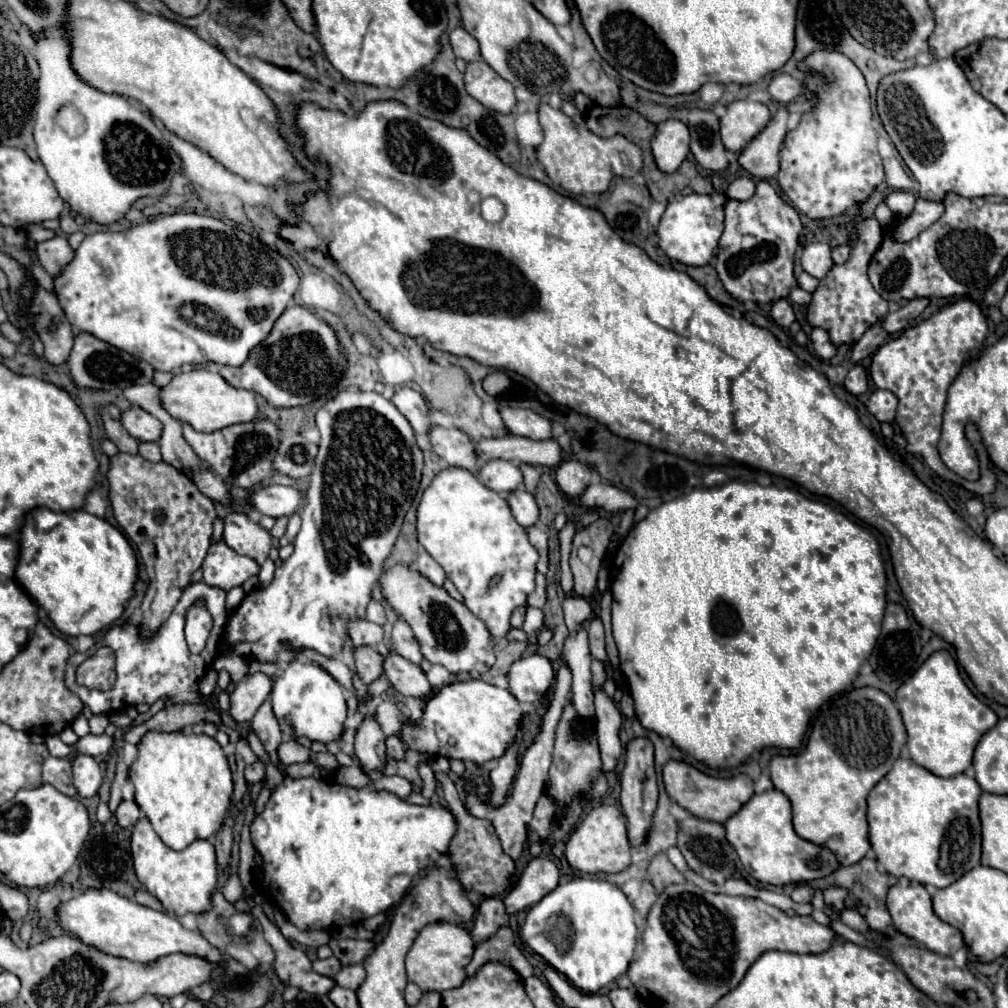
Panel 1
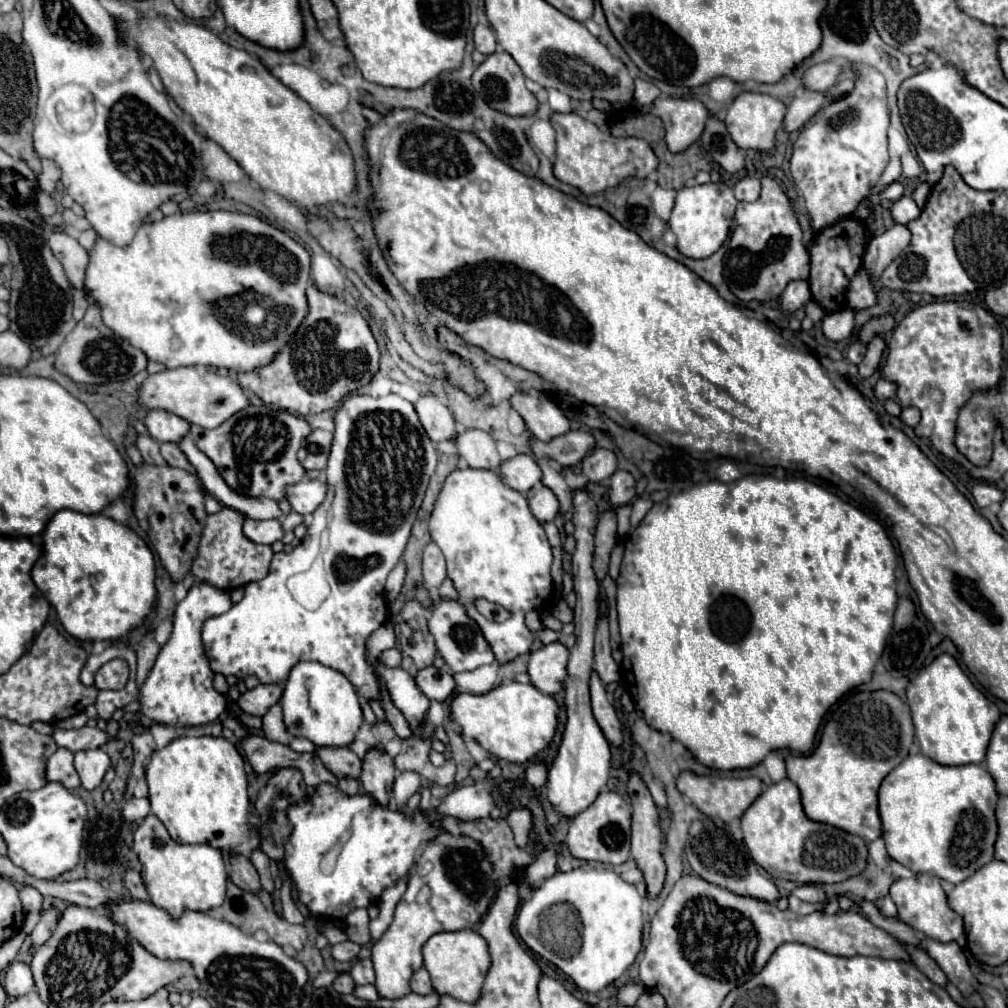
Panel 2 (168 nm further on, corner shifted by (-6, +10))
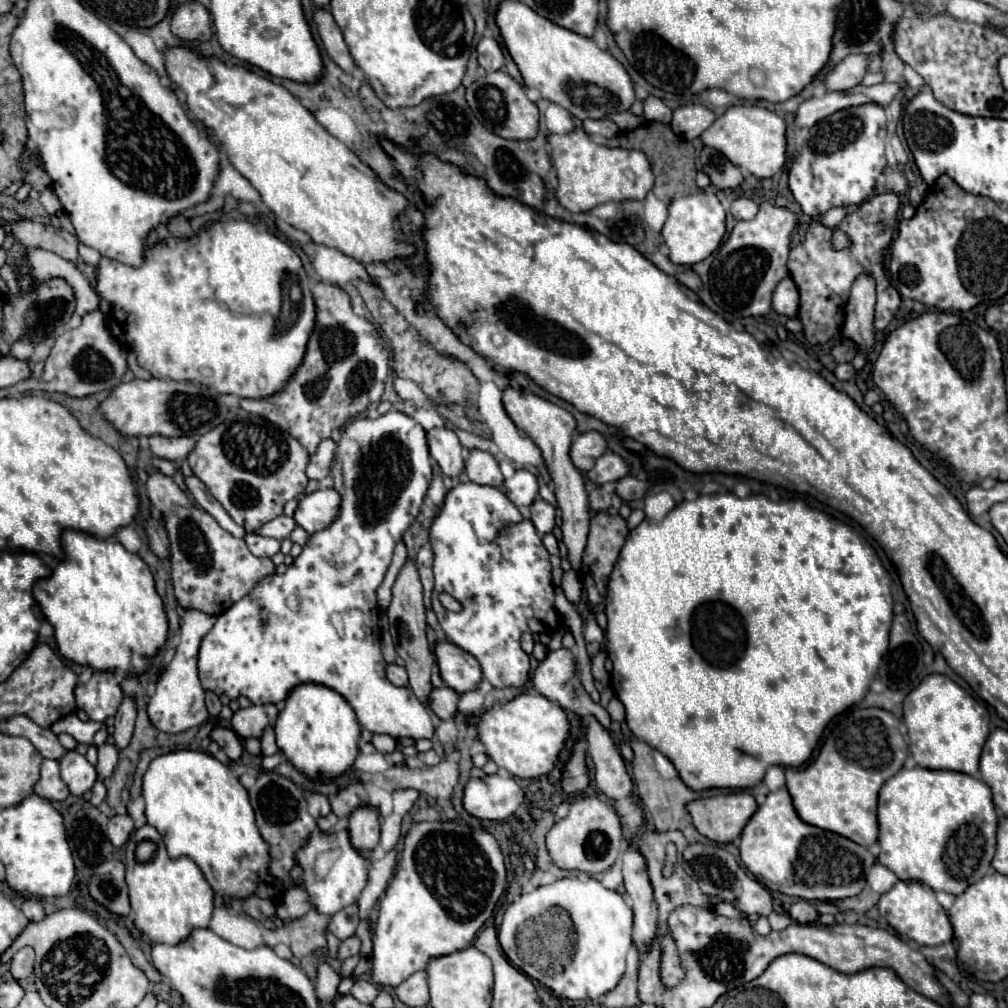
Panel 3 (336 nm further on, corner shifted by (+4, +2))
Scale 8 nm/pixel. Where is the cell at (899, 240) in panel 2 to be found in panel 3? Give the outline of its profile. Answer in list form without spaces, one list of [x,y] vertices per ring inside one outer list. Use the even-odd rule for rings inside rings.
[[[861,274],[851,288],[843,324],[843,336],[855,340],[855,344],[859,346],[859,354],[851,362],[855,370],[861,370],[865,366],[867,354],[873,350],[875,342],[873,314],[875,314],[875,282],[871,276]]]

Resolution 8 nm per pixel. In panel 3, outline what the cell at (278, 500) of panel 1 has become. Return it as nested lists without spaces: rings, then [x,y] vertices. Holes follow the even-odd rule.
[[[335,488],[329,490],[317,490],[313,494],[307,494],[297,510],[295,510],[295,522],[305,528],[309,534],[315,534],[319,530],[325,530],[331,526],[339,516],[341,496]]]

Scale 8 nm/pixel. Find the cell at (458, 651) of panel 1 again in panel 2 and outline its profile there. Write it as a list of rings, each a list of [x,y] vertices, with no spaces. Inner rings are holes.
[[[439,598],[439,602],[435,602],[431,608],[431,620],[427,624],[429,624],[429,632],[435,638],[437,652],[443,656],[443,660],[447,662],[451,672],[475,670],[483,664],[493,664],[495,656],[493,656],[489,642],[485,640],[477,622],[465,612],[465,606],[461,602]]]

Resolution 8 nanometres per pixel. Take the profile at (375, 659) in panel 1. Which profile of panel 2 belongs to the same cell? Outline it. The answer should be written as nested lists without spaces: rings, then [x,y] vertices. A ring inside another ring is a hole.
[[[389,648],[389,650],[383,650],[381,656],[379,656],[379,662],[383,666],[389,666],[389,668],[397,668],[401,664],[401,654],[397,648]]]

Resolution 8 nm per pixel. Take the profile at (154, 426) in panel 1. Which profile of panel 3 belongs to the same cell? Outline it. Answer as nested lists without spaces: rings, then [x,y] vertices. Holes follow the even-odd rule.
[[[151,436],[149,444],[151,444],[151,452],[157,458],[165,458],[165,460],[185,460],[189,452],[195,448],[195,440],[189,436],[181,436],[181,438]]]

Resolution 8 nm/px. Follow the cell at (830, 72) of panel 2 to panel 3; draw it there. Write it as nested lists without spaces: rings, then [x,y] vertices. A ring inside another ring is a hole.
[[[853,54],[839,62],[827,76],[825,76],[825,86],[829,90],[849,90],[857,84],[861,84],[863,76],[867,74],[869,66],[869,56],[865,54]]]

